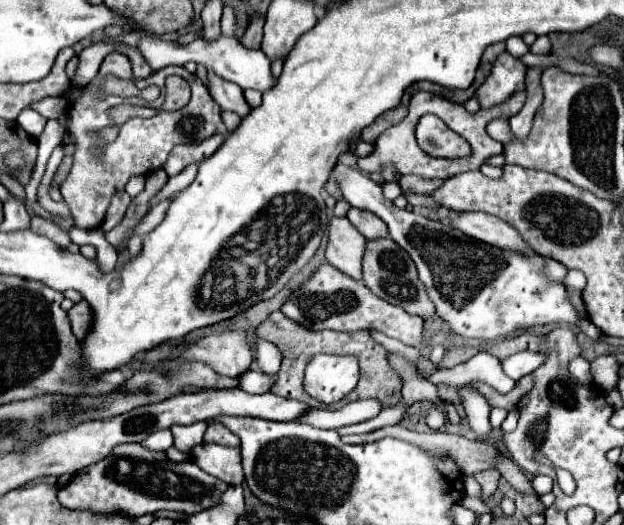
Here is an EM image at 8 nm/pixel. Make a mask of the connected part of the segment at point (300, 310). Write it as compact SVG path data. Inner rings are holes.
M323 262L309 280L305 280L297 290L291 292L291 296L281 306L281 312L287 318L295 320L297 324L305 326L307 330L315 330L315 332L319 330L355 332L361 328L371 328L383 332L385 336L397 338L409 346L417 346L417 348L425 346L423 318L405 312L401 306L393 306L381 300L363 282L353 280L351 276L343 274L341 270L335 270L327 262Z

